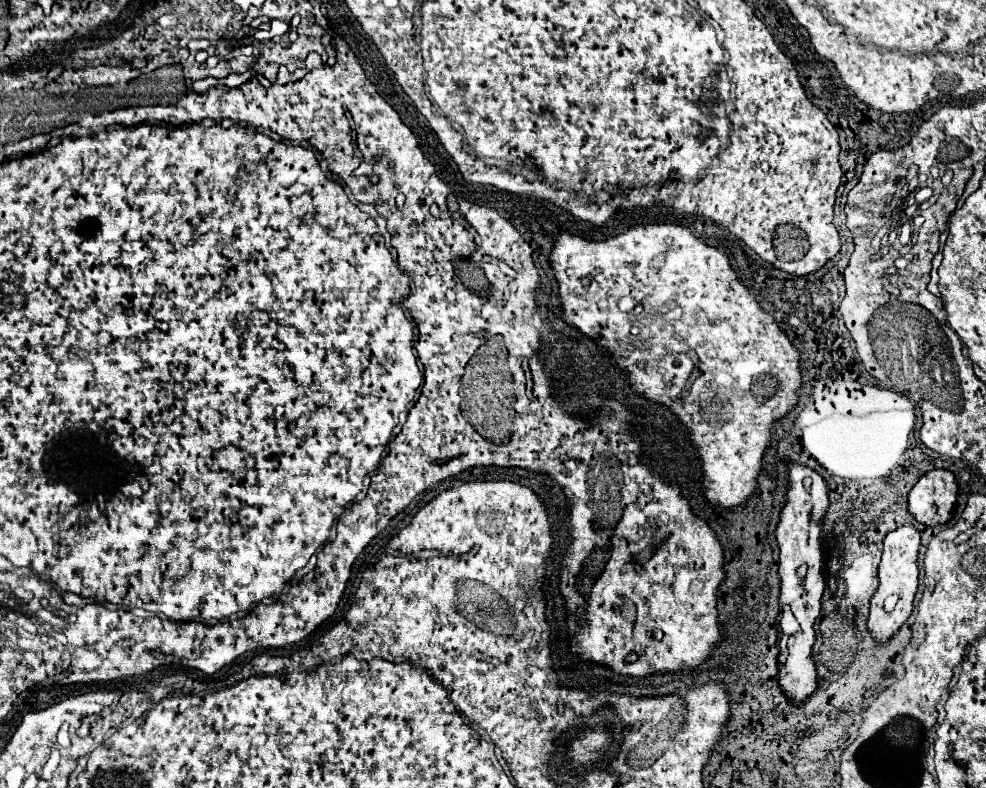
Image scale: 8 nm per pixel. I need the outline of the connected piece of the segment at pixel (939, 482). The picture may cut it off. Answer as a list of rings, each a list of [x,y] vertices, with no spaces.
[[[931,470],[919,478],[909,492],[909,514],[923,526],[945,524],[953,516],[957,482],[949,470]]]

